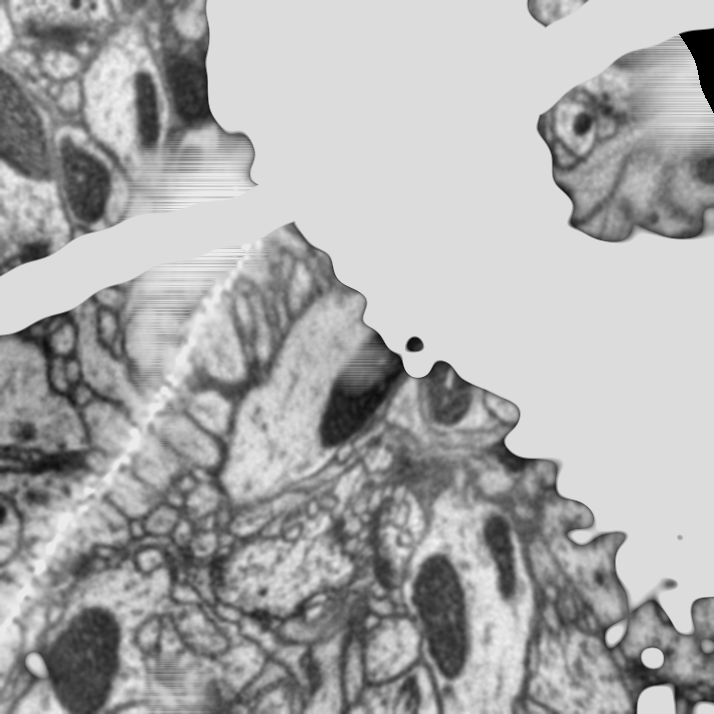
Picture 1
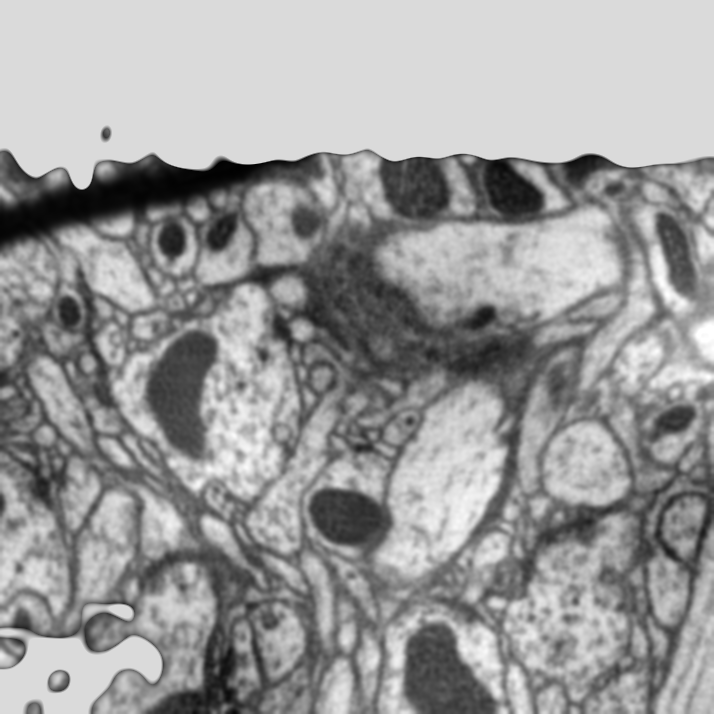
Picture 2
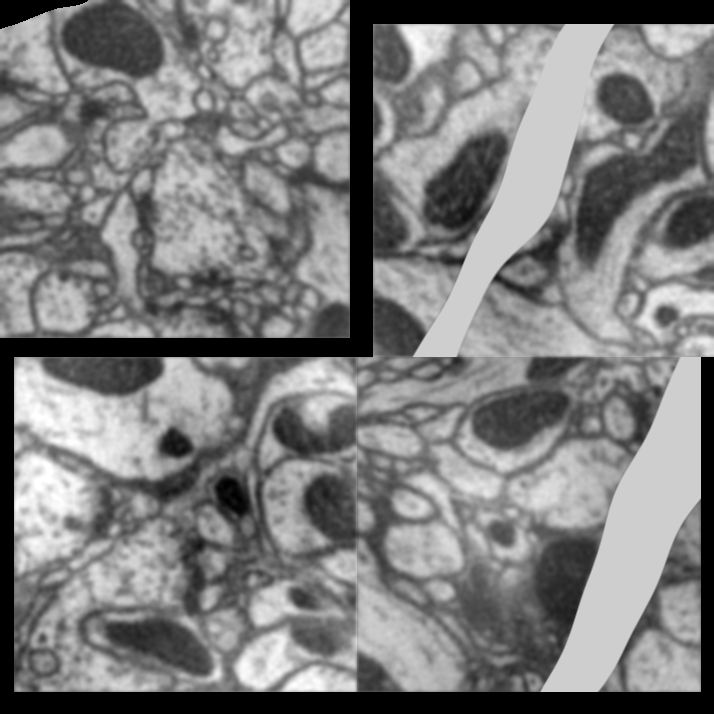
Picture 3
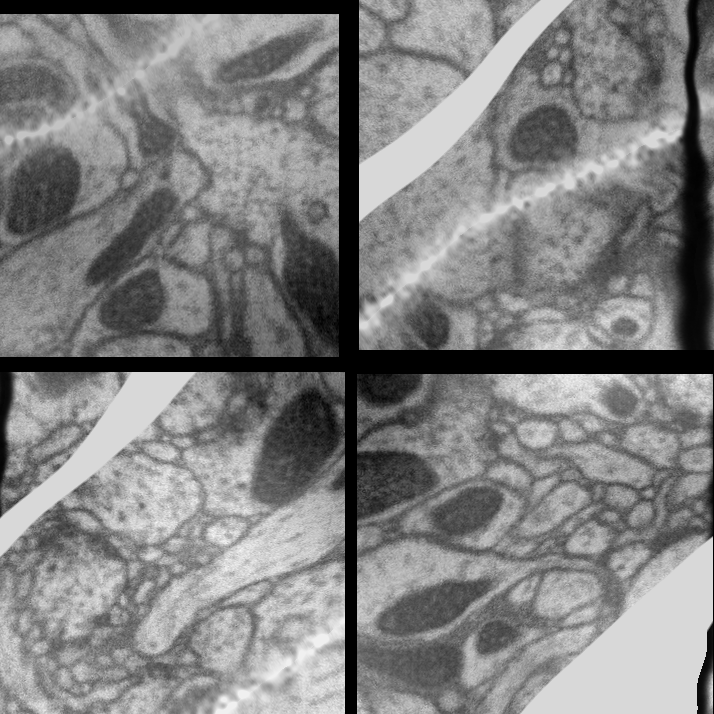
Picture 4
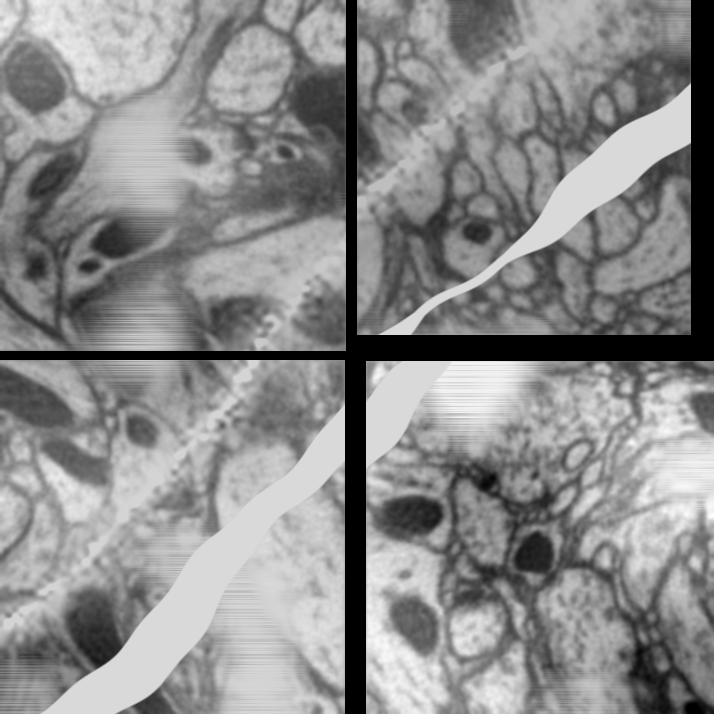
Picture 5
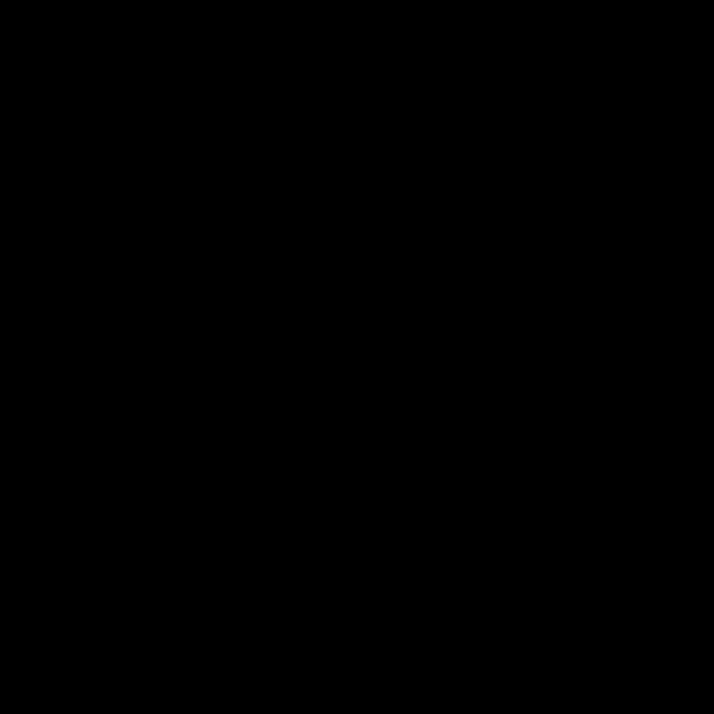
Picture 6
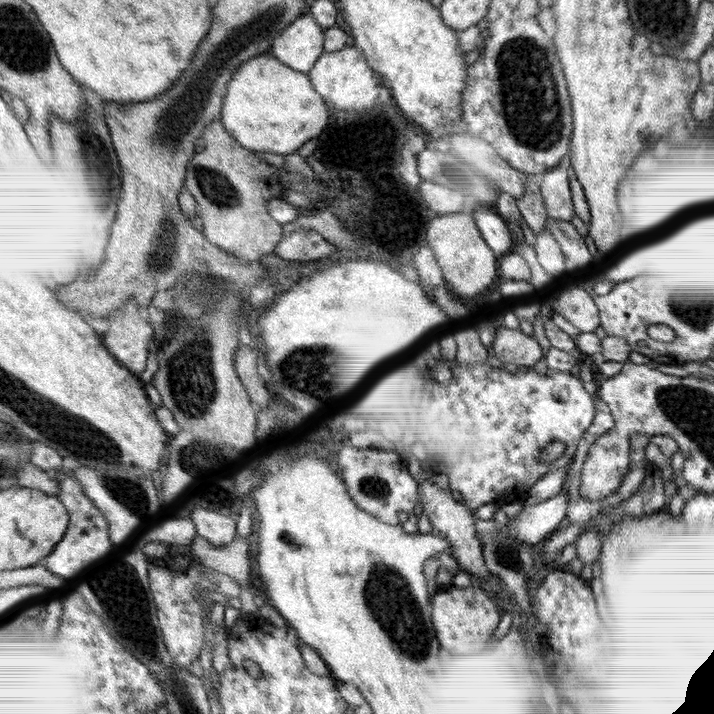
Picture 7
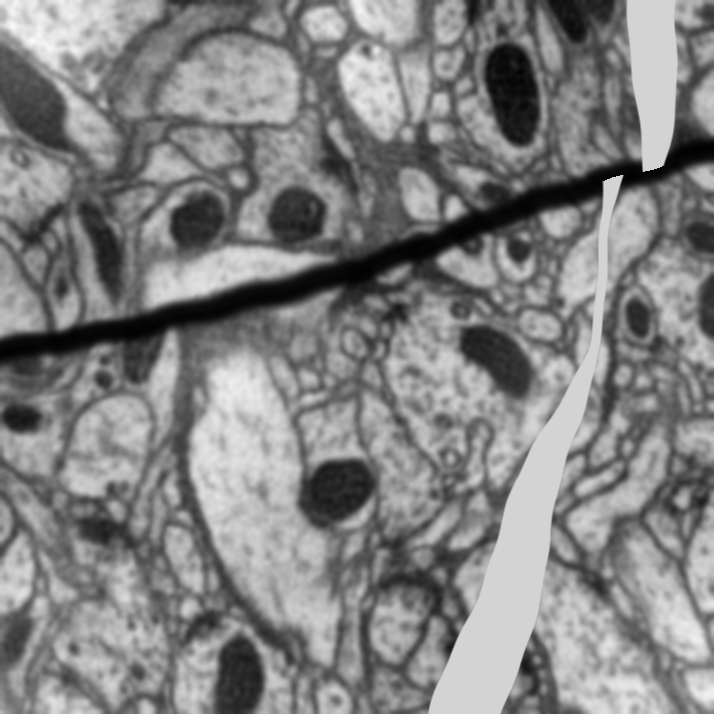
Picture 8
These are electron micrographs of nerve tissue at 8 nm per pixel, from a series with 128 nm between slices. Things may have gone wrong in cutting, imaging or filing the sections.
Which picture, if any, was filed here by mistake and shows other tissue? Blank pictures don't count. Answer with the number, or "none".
none

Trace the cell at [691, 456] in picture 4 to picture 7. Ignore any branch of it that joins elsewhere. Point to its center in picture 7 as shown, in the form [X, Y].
[580, 309]

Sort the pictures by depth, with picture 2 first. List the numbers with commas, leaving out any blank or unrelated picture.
2, 8, 5, 7, 3, 1, 4

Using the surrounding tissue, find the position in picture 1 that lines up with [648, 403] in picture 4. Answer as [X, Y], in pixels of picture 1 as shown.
[58, 450]

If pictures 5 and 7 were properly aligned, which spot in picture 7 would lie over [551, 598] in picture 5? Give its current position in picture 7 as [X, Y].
[530, 601]

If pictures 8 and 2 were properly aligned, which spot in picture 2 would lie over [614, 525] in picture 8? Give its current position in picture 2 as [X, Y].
[123, 506]

